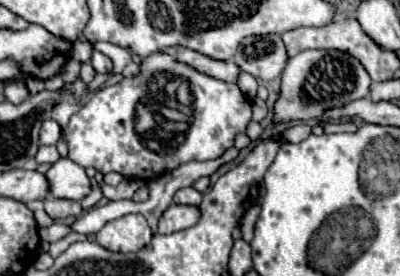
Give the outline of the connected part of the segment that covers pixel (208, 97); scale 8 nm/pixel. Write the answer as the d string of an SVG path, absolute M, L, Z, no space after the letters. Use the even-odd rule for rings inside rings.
M157 52L141 62L139 76L123 80L121 84L115 84L115 86L97 90L93 98L69 120L67 158L71 158L83 168L93 166L103 174L119 172L125 178L147 182L147 180L153 180L153 176L159 176L181 164L187 164L193 160L203 162L203 160L213 160L221 156L225 150L233 146L235 136L239 132L245 132L249 122L251 122L251 104L235 84L227 84L207 74L199 74L191 66L177 62L173 56ZM157 72L169 72L173 76L185 78L189 82L189 92L193 96L191 120L185 130L185 138L175 144L143 144L143 140L139 140L139 132L135 130L137 126L135 108L141 102L141 98L147 96L149 80Z

